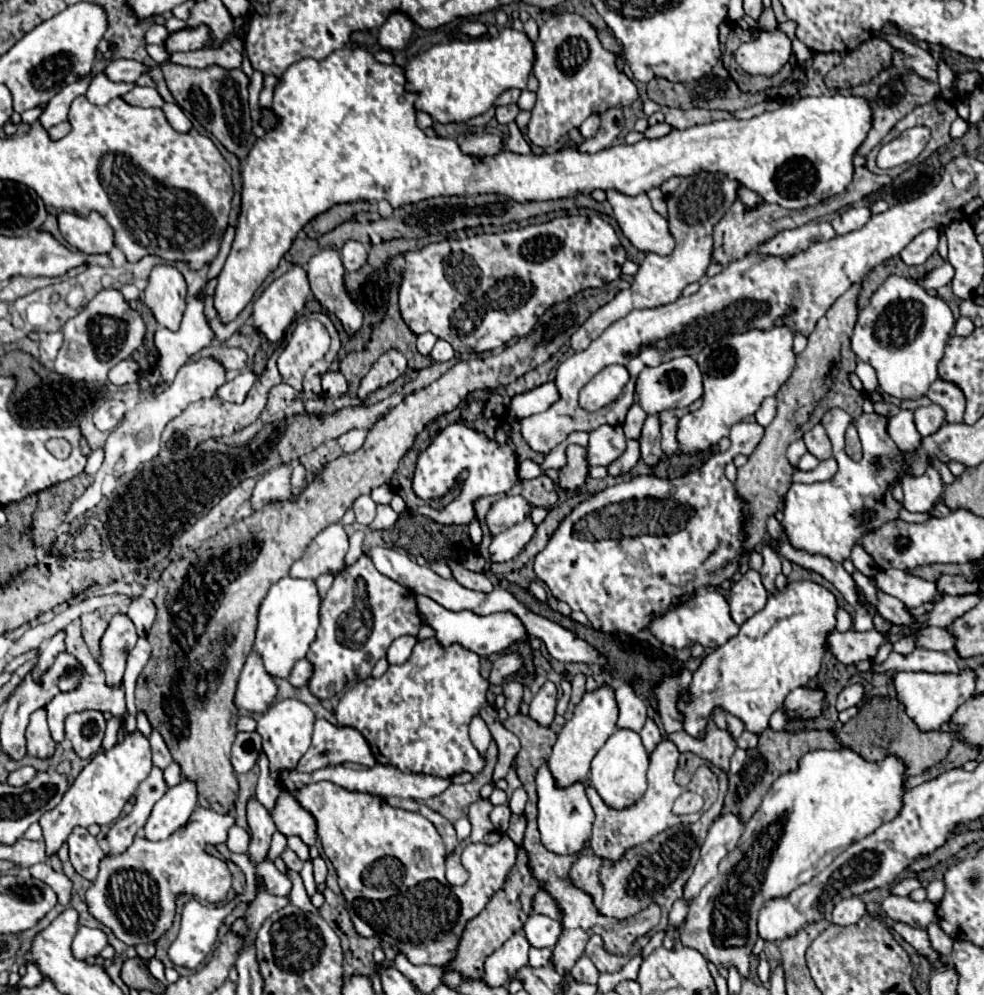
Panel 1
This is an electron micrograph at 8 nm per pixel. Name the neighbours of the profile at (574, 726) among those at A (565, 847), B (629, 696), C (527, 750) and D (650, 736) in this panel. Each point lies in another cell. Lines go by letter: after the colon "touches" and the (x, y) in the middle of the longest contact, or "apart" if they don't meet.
A: touches (554, 779)
B: touches (617, 708)
C: touches (552, 747)
D: apart

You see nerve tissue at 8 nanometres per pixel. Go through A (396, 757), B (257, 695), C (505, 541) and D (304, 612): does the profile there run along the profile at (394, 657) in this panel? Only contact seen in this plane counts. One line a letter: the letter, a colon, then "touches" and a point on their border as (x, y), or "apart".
A: touches (408, 659)
B: apart
C: apart
D: apart

